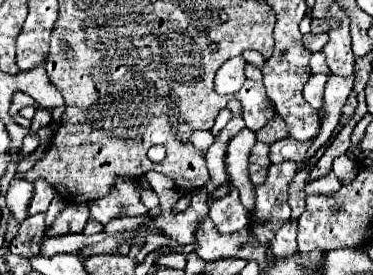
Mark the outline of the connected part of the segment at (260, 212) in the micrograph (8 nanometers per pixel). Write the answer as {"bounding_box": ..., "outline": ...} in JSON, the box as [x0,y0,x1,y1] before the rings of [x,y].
{"bounding_box":[251,162,295,244],"outline":[[[295,162],[271,164],[267,180],[261,186],[255,186],[257,206],[251,212],[251,236],[257,242],[269,244],[275,232],[281,228],[281,224],[290,220],[291,208],[287,204],[287,190],[295,172]]]}

